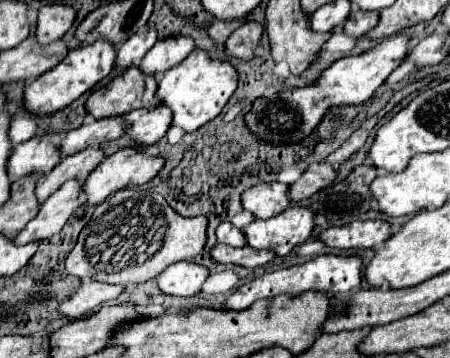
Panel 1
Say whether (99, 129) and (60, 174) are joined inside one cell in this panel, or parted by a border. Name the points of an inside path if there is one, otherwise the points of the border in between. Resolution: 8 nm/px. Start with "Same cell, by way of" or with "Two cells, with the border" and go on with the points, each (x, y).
Two cells, with the border (61, 159), (64, 159), (66, 156), (70, 156), (70, 154), (73, 154), (74, 152), (79, 152), (84, 148), (89, 148), (90, 146), (101, 147)

